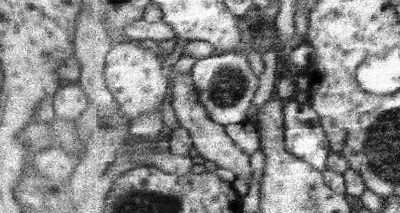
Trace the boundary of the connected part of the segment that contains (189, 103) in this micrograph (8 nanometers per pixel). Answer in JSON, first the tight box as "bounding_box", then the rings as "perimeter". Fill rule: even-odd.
{"bounding_box":[172,71,253,183],"perimeter":[[[191,71],[190,74],[172,74],[172,103],[181,124],[189,129],[196,150],[211,166],[215,165],[221,168],[230,169],[234,172],[236,178],[247,179],[247,182],[249,183],[251,178],[253,178],[251,175],[253,174],[253,168],[251,168],[251,158],[249,157],[249,154],[236,145],[236,142],[227,134],[227,131],[225,130],[226,126],[217,124],[211,120],[207,109],[200,103],[197,85],[195,85],[195,81],[193,81]]]}

